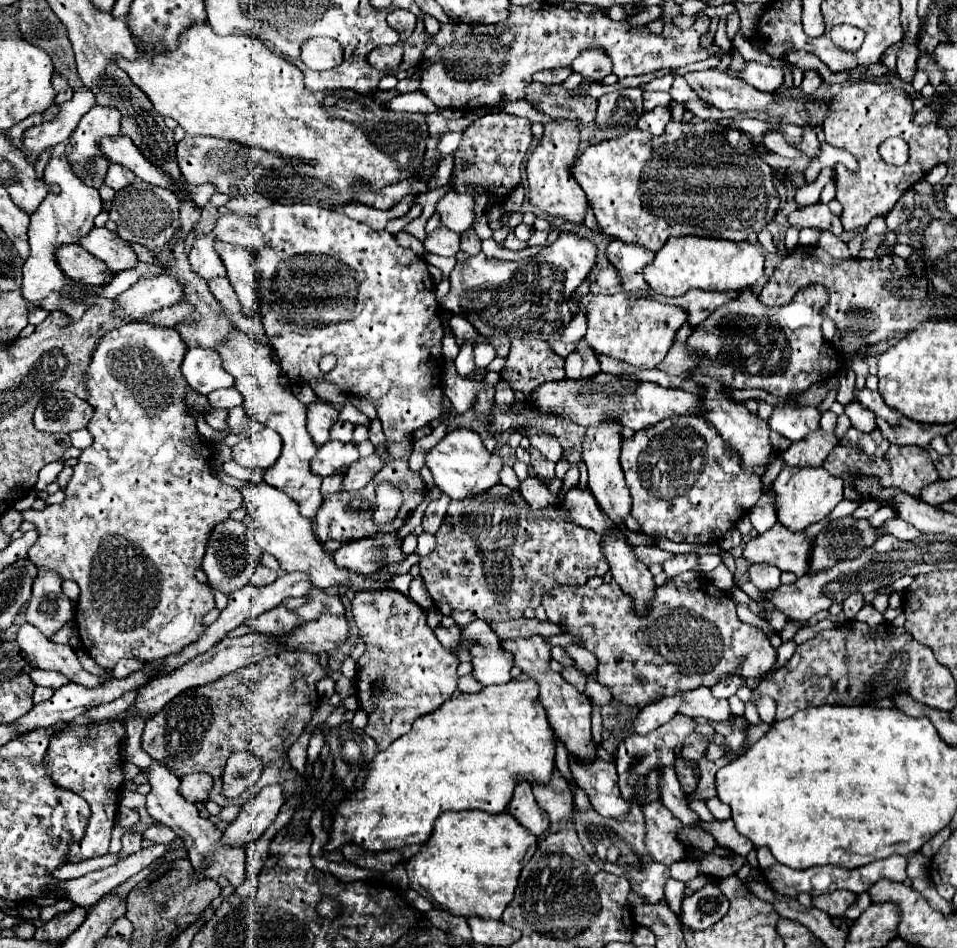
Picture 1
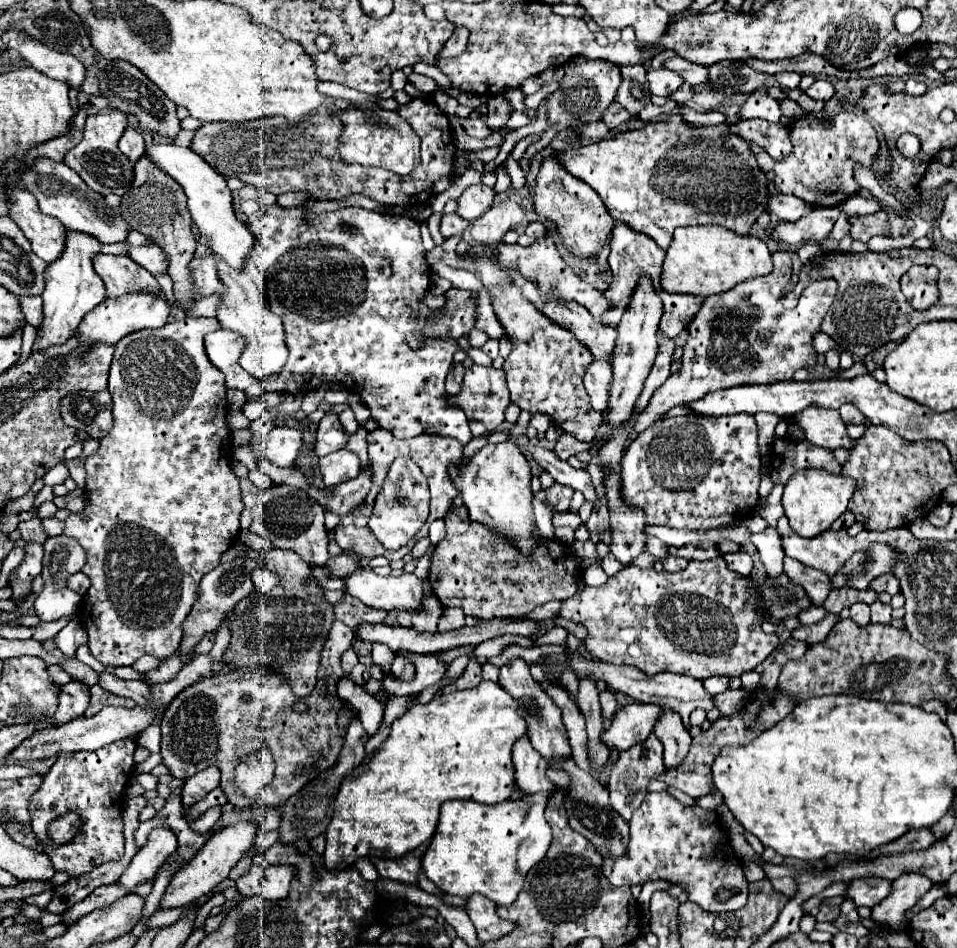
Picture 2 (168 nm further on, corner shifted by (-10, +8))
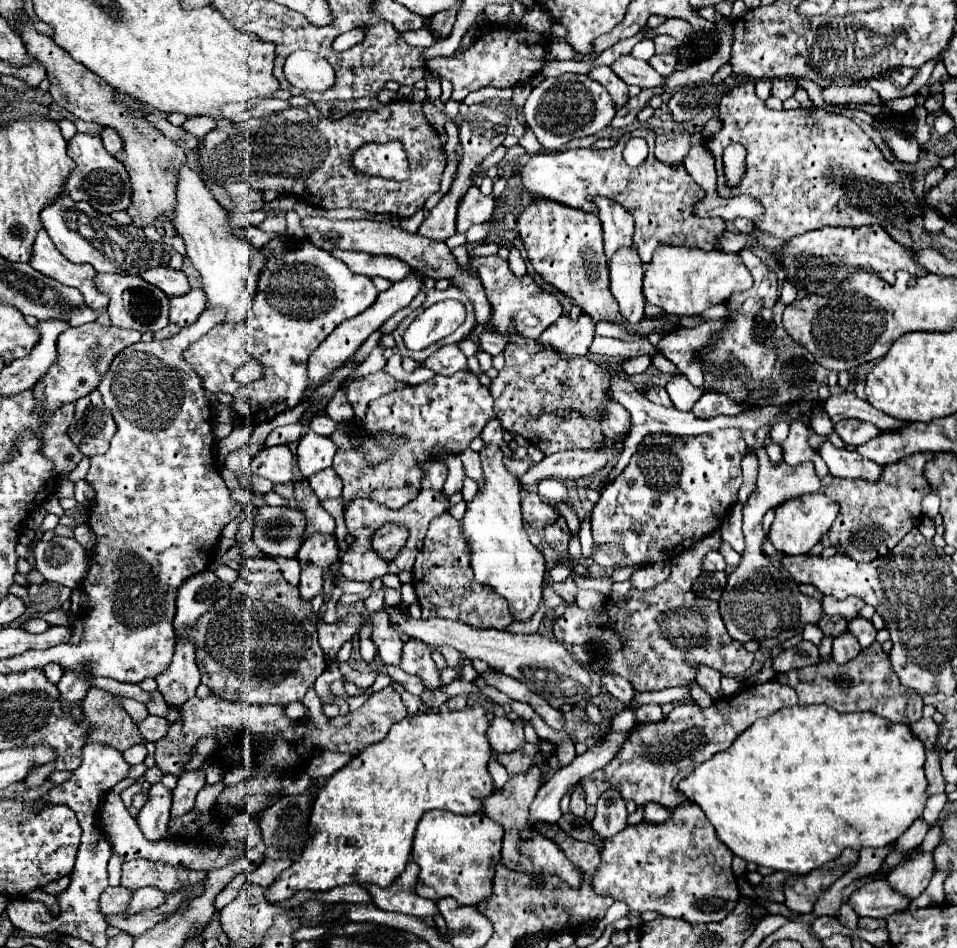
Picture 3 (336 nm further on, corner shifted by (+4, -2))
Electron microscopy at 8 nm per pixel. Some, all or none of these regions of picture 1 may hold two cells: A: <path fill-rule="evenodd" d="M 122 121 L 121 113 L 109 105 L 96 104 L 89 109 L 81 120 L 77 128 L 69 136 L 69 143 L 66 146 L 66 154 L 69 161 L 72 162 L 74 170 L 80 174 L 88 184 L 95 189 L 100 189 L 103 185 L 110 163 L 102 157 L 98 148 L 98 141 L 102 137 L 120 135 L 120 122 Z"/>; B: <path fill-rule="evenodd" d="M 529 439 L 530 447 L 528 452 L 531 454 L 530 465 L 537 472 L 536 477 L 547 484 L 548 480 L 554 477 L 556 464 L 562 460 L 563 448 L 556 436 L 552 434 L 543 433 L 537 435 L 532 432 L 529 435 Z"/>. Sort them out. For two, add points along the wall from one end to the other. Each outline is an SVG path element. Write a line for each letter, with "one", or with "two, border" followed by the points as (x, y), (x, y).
A: one
B: two, border (530, 446), (535, 447), (555, 464)

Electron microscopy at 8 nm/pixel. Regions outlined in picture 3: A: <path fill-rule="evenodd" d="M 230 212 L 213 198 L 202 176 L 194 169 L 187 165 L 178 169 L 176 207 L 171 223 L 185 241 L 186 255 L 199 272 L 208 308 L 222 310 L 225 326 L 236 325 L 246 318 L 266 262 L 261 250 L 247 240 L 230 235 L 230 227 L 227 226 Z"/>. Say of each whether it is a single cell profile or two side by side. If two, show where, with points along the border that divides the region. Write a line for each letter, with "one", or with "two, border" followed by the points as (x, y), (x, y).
A: one

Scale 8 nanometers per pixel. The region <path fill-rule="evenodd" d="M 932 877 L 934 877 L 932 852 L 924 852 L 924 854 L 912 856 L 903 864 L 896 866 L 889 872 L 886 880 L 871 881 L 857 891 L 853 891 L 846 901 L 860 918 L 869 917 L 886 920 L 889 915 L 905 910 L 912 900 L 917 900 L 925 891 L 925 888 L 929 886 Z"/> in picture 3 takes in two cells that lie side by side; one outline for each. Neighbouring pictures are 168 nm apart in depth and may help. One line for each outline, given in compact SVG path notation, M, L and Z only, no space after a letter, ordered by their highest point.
M932 852L914 855L887 875L886 882L907 900L917 900L934 877Z
M884 879L863 885L857 891L853 891L846 901L858 917L883 920L893 913L905 910L911 902L905 896L901 896L900 892L894 891Z

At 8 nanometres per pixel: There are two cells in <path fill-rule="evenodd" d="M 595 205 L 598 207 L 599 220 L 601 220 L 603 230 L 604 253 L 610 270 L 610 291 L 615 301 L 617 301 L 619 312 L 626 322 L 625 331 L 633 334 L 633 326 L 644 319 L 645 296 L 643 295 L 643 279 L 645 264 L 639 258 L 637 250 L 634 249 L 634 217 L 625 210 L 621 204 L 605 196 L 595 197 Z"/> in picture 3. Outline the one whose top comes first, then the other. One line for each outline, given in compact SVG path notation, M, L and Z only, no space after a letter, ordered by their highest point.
M605 196L595 197L603 230L604 253L609 263L617 250L634 248L634 217L621 204Z
M621 248L611 258L610 291L617 301L619 312L626 322L625 331L633 334L633 326L644 319L645 296L643 295L643 279L645 264L634 248Z

